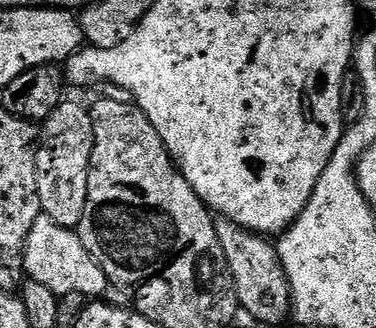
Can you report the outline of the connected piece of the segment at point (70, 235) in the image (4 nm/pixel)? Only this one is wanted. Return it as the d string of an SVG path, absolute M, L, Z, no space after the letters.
M42 215L35 220L27 236L27 242L23 248L23 268L30 280L36 281L41 287L49 287L49 291L53 291L59 297L68 295L69 292L80 292L86 299L99 299L104 296L103 292L108 292L109 289L105 271L101 271L101 267L91 258L89 251L85 251L78 232L75 229L61 227Z

